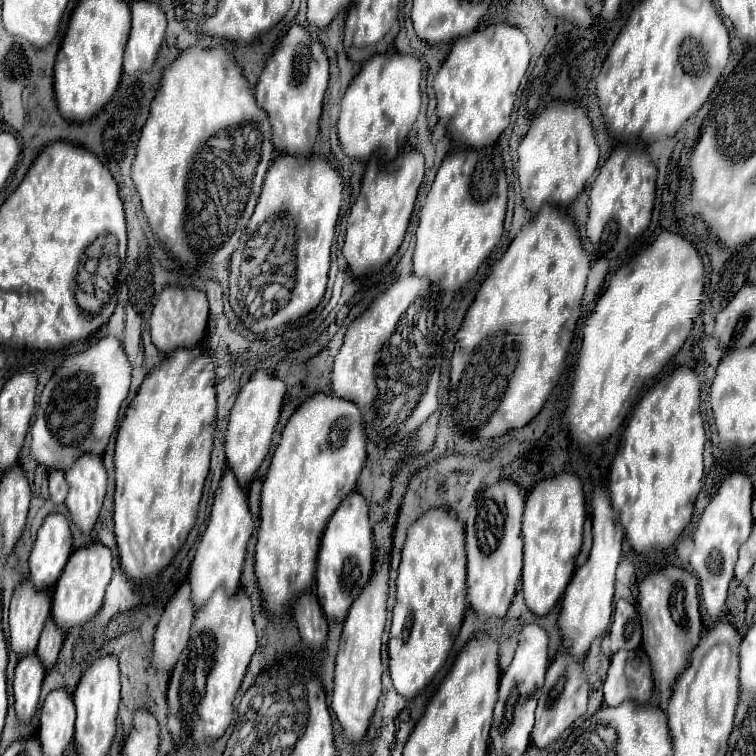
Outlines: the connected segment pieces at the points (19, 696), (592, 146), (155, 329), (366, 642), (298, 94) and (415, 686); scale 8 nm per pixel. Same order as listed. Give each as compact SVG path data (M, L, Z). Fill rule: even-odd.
M26 654L18 660L14 674L14 706L20 722L28 724L38 708L40 684L44 678L44 666L36 654Z
M550 102L518 146L518 180L528 212L534 216L544 202L556 206L572 204L596 166L598 144L586 110L570 102Z
M166 286L160 292L158 302L148 320L152 342L162 354L170 354L176 348L192 348L204 338L206 320L208 320L208 300L202 290L184 286Z
M376 556L374 574L366 584L366 590L358 594L354 606L350 606L350 614L344 620L344 632L340 638L340 650L336 656L336 676L334 676L334 696L332 696L332 710L338 722L344 728L348 742L360 742L366 734L368 722L374 714L376 702L382 692L380 676L382 676L382 662L380 662L380 648L382 648L382 634L386 626L386 600L388 600L388 556Z
M292 26L284 40L276 46L256 84L256 102L268 114L272 126L272 144L278 154L288 152L308 156L312 152L322 100L328 86L328 56L322 44L302 26Z
M432 508L424 512L408 530L406 544L402 548L402 562L396 580L396 604L390 626L388 656L390 676L394 688L404 698L414 698L442 668L448 652L454 644L456 630L460 630L466 610L466 554L464 554L464 524L444 508Z

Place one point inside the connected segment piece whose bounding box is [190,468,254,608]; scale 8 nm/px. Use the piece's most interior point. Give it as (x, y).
(219, 557)

